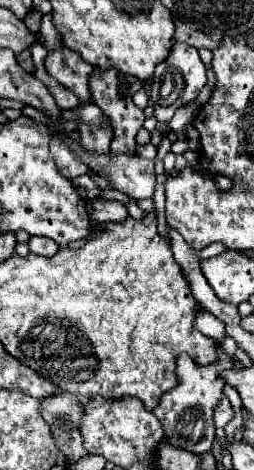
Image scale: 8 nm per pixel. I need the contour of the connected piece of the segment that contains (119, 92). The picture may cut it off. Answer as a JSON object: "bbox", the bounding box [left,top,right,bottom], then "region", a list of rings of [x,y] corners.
{"bbox":[90,67,146,157],"region":[[[94,67],[94,73],[90,75],[90,93],[92,93],[92,101],[110,117],[112,127],[114,127],[114,139],[110,145],[110,155],[118,157],[118,155],[136,155],[136,133],[142,129],[144,119],[146,117],[136,117],[136,105],[132,103],[132,95],[136,91],[140,91],[144,87],[144,83],[138,77],[132,75],[124,75],[118,69],[100,69]]]}

